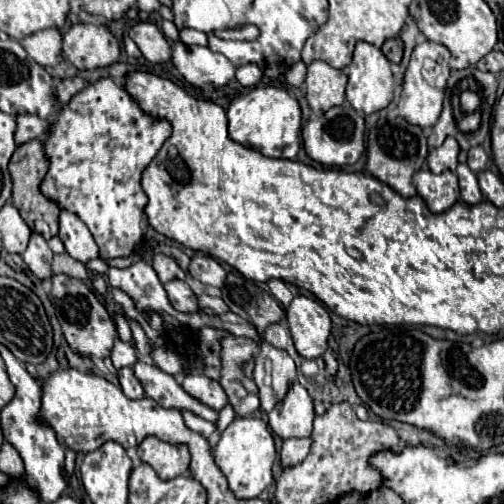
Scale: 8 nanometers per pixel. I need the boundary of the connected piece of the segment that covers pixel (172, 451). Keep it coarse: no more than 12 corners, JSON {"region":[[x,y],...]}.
{"region":[[150,435],[138,457],[160,479],[184,475],[190,465],[186,445],[164,443]]}

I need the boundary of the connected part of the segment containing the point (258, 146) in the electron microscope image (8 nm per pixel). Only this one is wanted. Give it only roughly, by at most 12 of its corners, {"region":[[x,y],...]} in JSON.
{"region":[[256,87],[228,107],[230,137],[274,159],[300,151],[300,105]]}

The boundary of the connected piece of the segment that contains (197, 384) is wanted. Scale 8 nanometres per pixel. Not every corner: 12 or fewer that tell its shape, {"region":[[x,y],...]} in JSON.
{"region":[[188,373],[186,393],[220,411],[228,403],[222,385],[204,373]]}

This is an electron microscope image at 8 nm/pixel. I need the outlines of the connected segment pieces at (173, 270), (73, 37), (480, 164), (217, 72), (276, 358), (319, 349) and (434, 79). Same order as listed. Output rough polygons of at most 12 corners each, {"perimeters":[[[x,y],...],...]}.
{"perimeters":[[[164,253],[152,257],[162,283],[186,279],[184,271]],[[76,23],[64,57],[80,71],[108,67],[120,43],[104,25]],[[482,145],[468,151],[468,167],[474,173],[486,169],[488,155]],[[176,43],[172,61],[200,89],[224,87],[234,65],[208,47]],[[268,341],[260,343],[254,383],[270,411],[298,371],[294,359]],[[298,295],[286,307],[296,351],[326,351],[332,321],[324,305]],[[422,41],[404,73],[400,117],[436,125],[450,51]]]}

